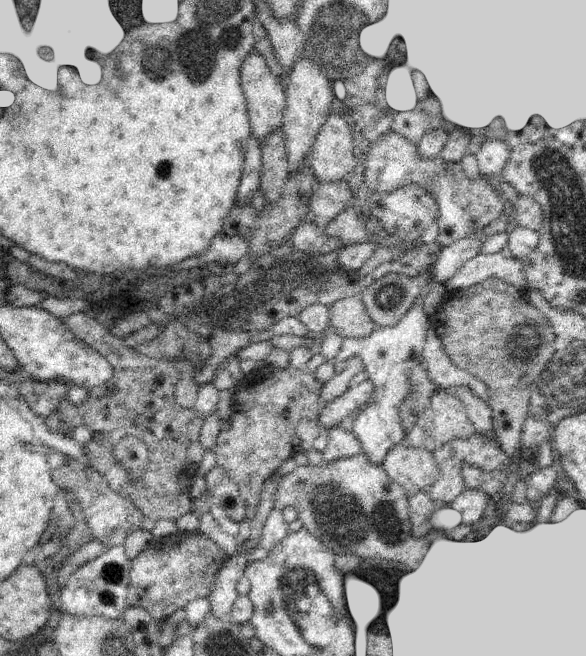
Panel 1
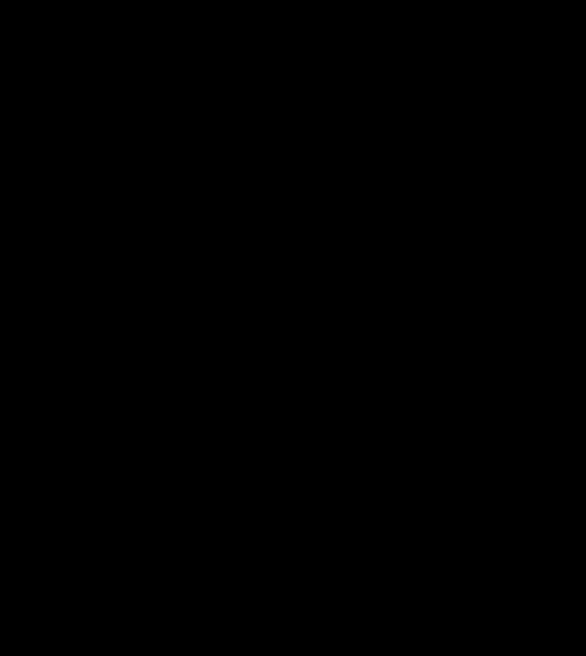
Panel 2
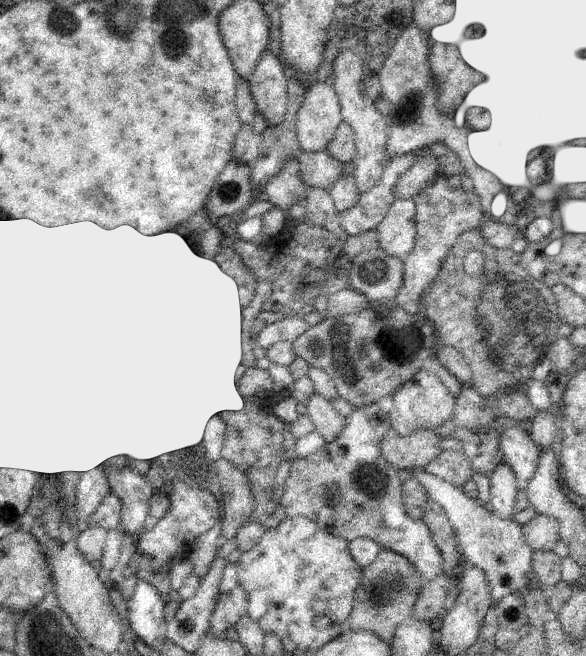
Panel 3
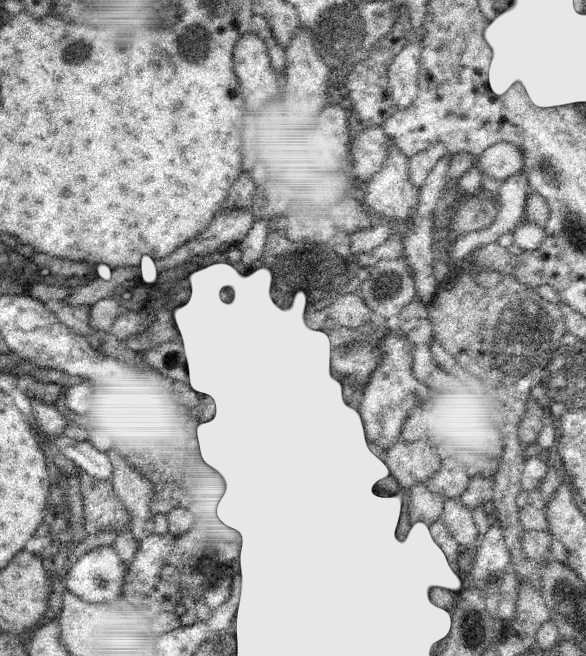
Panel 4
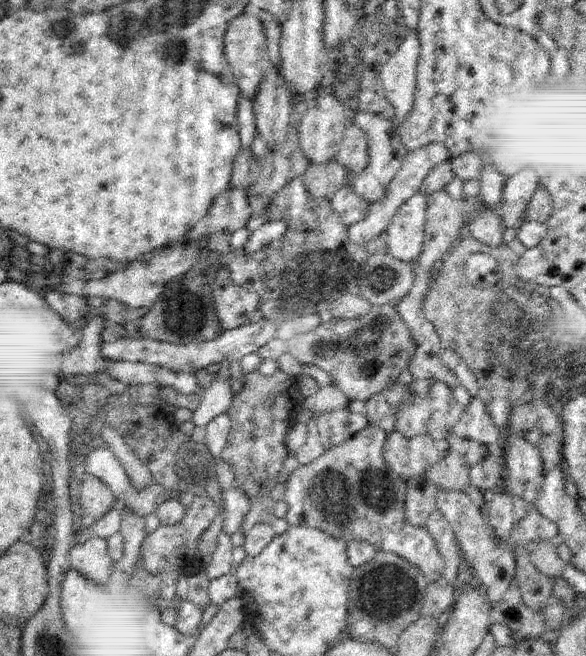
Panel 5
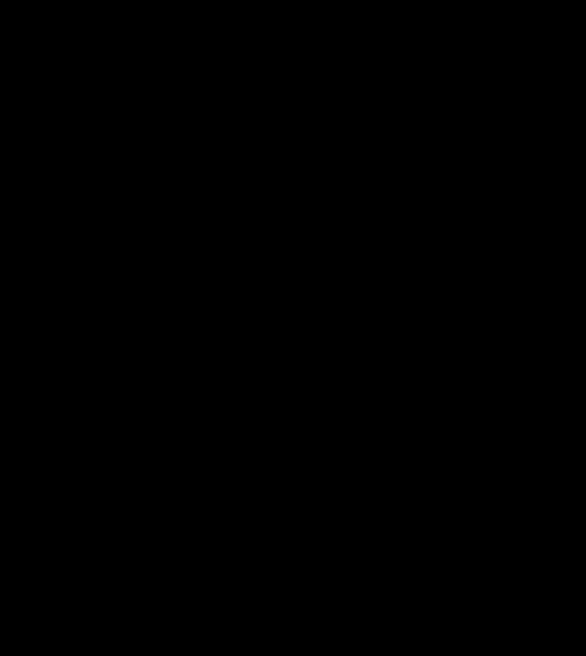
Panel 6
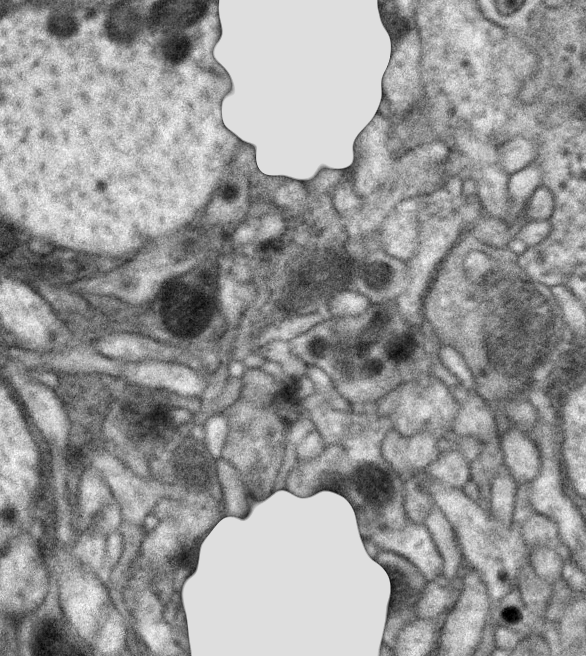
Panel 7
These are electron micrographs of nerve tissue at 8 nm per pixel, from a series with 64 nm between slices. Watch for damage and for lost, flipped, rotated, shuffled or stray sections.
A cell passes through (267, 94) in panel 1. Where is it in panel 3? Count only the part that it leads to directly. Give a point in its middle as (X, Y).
(245, 27)

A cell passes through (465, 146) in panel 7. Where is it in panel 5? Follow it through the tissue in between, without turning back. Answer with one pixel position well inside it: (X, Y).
(492, 183)

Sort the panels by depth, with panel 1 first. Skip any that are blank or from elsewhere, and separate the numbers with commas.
1, 4, 5, 7, 3

